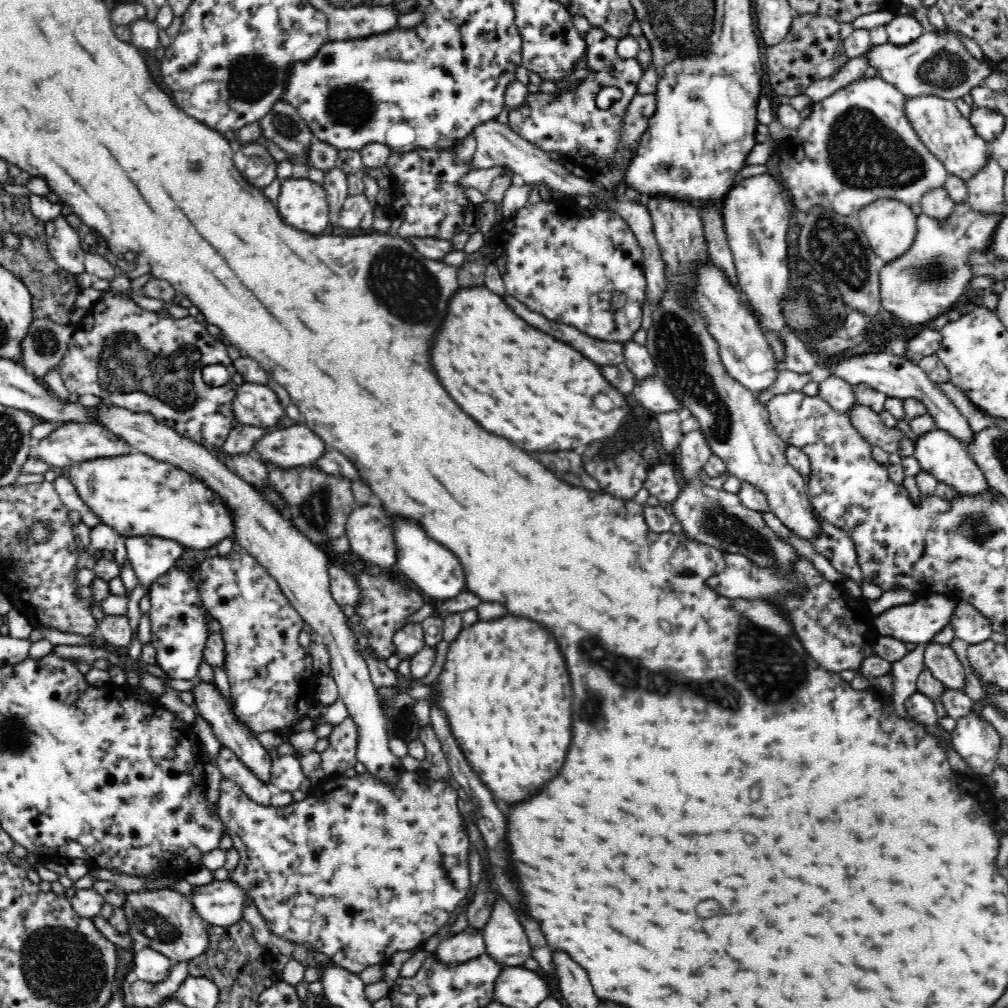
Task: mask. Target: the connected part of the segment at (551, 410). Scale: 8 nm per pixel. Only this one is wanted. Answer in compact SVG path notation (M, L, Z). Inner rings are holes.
M484 285L470 290L458 290L452 296L446 322L434 338L432 364L444 388L466 414L470 414L474 420L480 420L480 424L488 432L504 436L524 450L574 450L590 442L604 440L618 431L622 420L630 411L626 395L620 394L604 380L598 364L584 358L572 346L558 342L550 334L544 334L526 324L520 316L512 312L503 297ZM596 394L608 394L612 402L616 402L614 410L600 412L598 408L594 408L592 396Z

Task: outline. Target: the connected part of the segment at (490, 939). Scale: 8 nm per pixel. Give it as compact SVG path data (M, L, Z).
M498 898L492 906L490 918L482 929L486 954L495 962L505 967L522 967L531 957L525 928L504 898Z

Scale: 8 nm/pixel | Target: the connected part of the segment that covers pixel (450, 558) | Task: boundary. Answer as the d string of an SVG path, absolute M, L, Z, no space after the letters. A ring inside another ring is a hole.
M392 516L391 526L394 533L394 543L398 545L396 564L424 594L428 594L436 601L444 601L458 596L466 589L465 574L458 558L444 545L426 536L420 523L404 521L400 517Z

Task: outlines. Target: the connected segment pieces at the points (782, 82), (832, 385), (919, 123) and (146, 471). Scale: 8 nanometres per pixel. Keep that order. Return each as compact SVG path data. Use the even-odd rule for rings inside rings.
M811 13L796 15L784 41L766 50L765 68L774 92L789 97L805 94L810 84L834 74L839 68L834 54L841 43L840 24L834 18Z
M823 373L819 384L818 396L822 397L834 410L846 413L856 403L852 385L836 375Z
M936 95L905 97L904 111L913 131L924 146L946 167L949 173L966 182L976 171L980 171L990 158L988 142L972 127L956 107L953 100Z
M134 451L114 458L97 458L76 464L64 472L90 511L95 512L104 525L114 528L122 537L158 536L175 540L194 551L213 550L224 538L234 537L233 512L218 493L207 488L194 475L146 454Z

